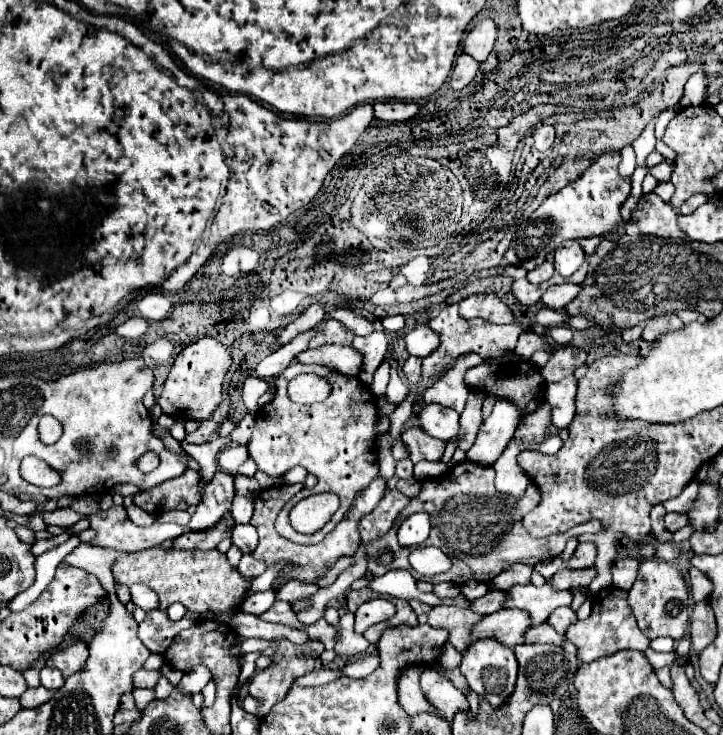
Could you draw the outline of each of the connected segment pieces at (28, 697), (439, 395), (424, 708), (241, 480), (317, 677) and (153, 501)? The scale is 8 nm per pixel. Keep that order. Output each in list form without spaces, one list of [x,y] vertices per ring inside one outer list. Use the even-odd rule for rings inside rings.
[[[38,686],[38,688],[28,688],[28,690],[20,696],[20,702],[22,702],[22,708],[38,708],[40,704],[48,702],[52,696],[54,696],[52,690],[44,688],[44,686]]]
[[[466,354],[466,358],[462,358],[454,370],[450,370],[442,380],[438,380],[432,388],[424,392],[424,404],[442,404],[454,408],[456,412],[462,412],[468,398],[468,384],[464,384],[464,372],[480,364],[484,364],[484,360],[478,354]]]
[[[412,666],[408,668],[406,672],[402,672],[402,676],[398,678],[398,698],[400,698],[400,704],[402,708],[410,714],[410,716],[416,716],[420,712],[428,712],[428,714],[438,714],[428,698],[424,696],[422,688],[420,688],[420,672],[424,668],[422,666]]]
[[[237,475],[234,478],[234,486],[236,494],[244,494],[244,496],[254,496],[258,490],[258,484],[254,478],[248,476]]]
[[[320,668],[320,670],[314,670],[298,680],[294,680],[296,686],[316,686],[316,684],[328,684],[328,682],[334,682],[338,680],[342,674],[340,670],[330,670],[330,668]]]
[[[186,470],[182,476],[162,482],[156,488],[144,490],[134,496],[134,504],[150,514],[162,514],[174,508],[188,510],[190,506],[200,502],[198,492],[200,474],[196,470]]]

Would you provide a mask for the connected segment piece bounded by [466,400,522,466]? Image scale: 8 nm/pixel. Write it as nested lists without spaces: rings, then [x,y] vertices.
[[[496,400],[492,414],[482,422],[476,442],[472,448],[466,452],[468,460],[482,464],[482,466],[492,466],[502,448],[506,448],[510,436],[516,432],[516,426],[520,422],[520,410],[510,404],[510,400]]]

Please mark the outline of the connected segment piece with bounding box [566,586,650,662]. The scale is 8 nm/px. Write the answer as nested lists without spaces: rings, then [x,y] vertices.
[[[608,586],[604,590],[600,590],[598,594],[594,594],[592,598],[592,614],[588,620],[578,620],[576,624],[572,624],[566,632],[566,638],[576,644],[578,648],[578,658],[582,662],[592,662],[596,658],[602,656],[612,656],[620,650],[646,650],[650,640],[640,632],[634,614],[628,606],[628,592],[618,590],[614,586]]]

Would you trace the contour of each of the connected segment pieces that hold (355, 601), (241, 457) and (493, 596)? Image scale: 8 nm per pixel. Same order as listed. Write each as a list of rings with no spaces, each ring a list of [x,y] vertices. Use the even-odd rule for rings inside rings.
[[[374,590],[348,592],[348,596],[346,596],[346,606],[348,606],[350,612],[356,612],[356,608],[358,608],[360,604],[364,604],[364,602],[368,602],[368,600],[372,600],[372,598],[386,598],[386,596],[384,596],[384,594],[378,594],[378,592],[374,592]]]
[[[226,446],[218,454],[218,464],[244,464],[248,460],[246,446]]]
[[[490,590],[486,596],[478,598],[478,600],[472,600],[472,610],[474,612],[480,612],[480,614],[492,614],[492,612],[498,612],[504,608],[504,600],[506,600],[506,592],[500,592],[500,590]]]

